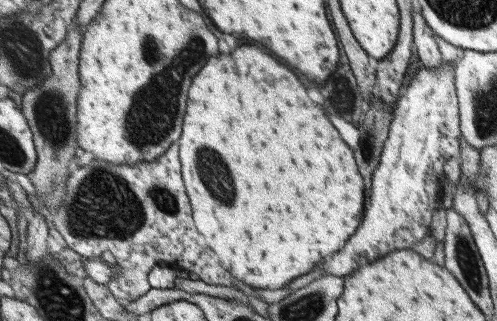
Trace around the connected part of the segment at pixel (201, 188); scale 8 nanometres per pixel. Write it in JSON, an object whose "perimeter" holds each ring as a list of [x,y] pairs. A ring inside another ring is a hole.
{"perimeter":[[[240,46],[232,54],[222,54],[210,58],[208,64],[192,82],[188,98],[188,114],[184,120],[184,138],[180,138],[179,160],[184,172],[184,182],[188,182],[188,196],[192,198],[192,210],[196,210],[196,228],[205,237],[208,246],[218,254],[220,264],[232,276],[236,276],[248,286],[262,290],[278,290],[308,274],[312,266],[344,246],[344,240],[356,230],[362,218],[362,178],[356,170],[352,150],[340,140],[332,124],[324,118],[322,108],[308,100],[300,78],[284,64],[280,64],[268,50],[258,46]]]}

